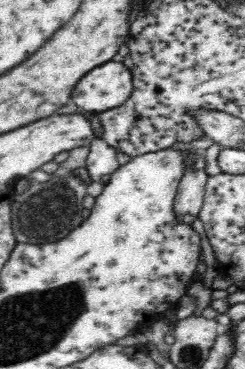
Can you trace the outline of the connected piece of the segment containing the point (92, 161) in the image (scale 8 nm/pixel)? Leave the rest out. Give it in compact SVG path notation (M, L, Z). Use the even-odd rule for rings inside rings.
M95 138L89 146L85 169L91 181L100 182L102 175L111 176L120 167L116 160L118 151L102 138Z

